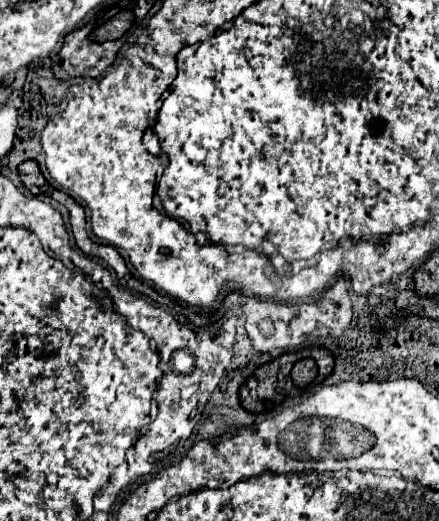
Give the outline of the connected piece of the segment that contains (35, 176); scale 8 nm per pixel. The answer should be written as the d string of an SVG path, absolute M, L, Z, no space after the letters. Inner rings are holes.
M24 161L24 163L20 163L18 173L20 173L20 179L22 179L22 183L26 185L26 189L30 193L34 193L34 195L42 193L42 187L46 185L46 179L40 173L40 167L38 167L36 161Z

